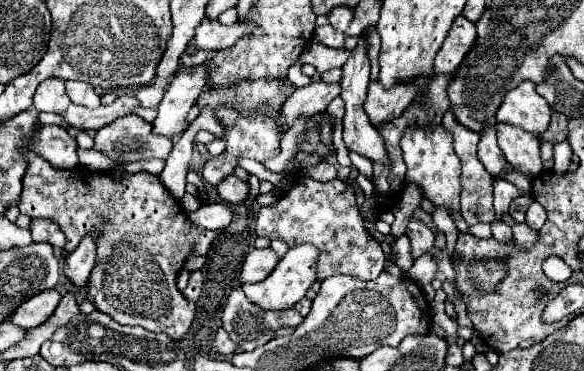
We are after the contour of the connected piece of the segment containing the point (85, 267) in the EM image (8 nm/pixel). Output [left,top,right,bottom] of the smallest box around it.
[64,237,96,289]

